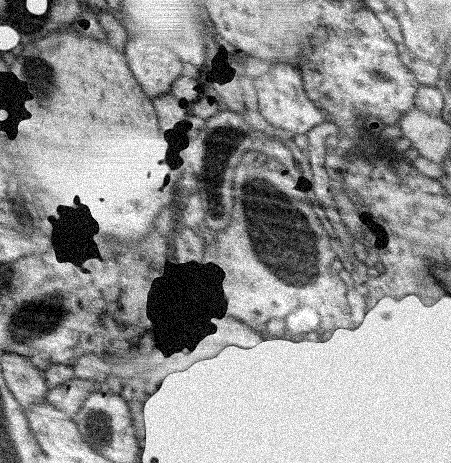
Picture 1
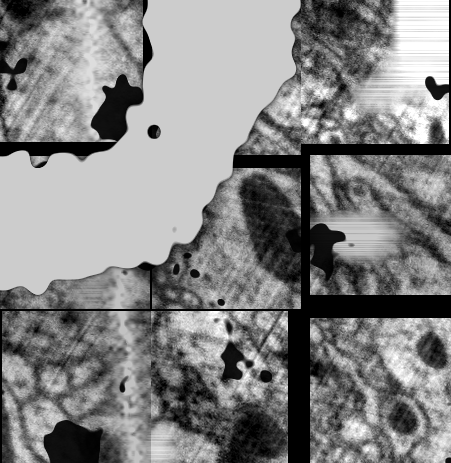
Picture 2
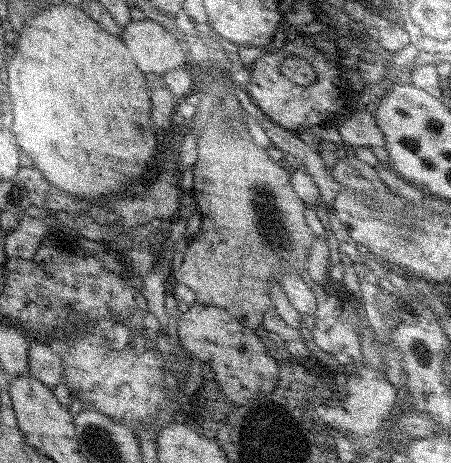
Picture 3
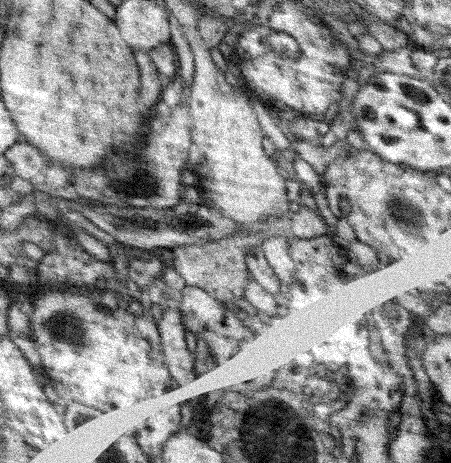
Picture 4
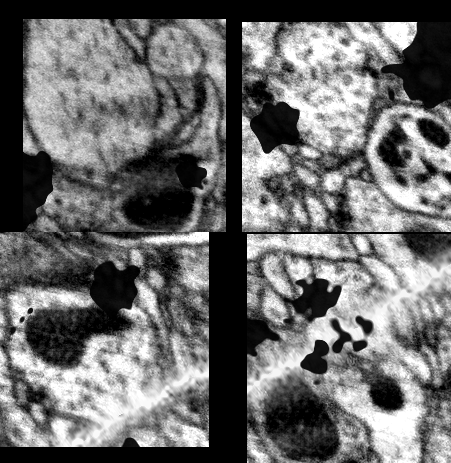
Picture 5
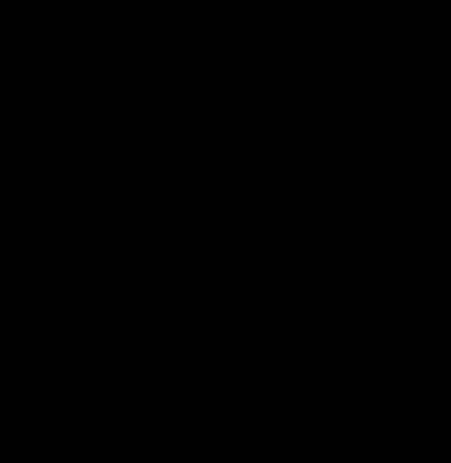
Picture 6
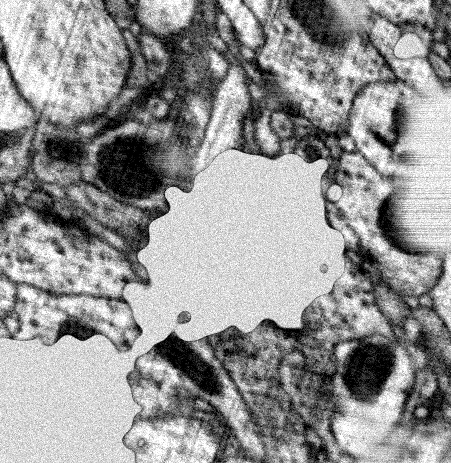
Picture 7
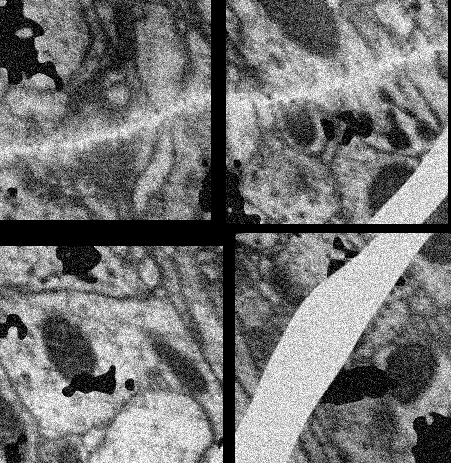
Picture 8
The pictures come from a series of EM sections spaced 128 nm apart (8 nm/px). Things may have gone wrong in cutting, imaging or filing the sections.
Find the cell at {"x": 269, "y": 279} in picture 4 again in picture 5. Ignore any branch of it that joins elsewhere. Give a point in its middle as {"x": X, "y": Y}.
{"x": 273, "y": 274}

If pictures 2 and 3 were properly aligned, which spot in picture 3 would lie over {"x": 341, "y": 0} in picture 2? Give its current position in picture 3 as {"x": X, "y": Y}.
{"x": 344, "y": 19}

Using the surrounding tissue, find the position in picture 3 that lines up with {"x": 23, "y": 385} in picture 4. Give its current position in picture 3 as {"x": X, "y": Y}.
{"x": 35, "y": 405}

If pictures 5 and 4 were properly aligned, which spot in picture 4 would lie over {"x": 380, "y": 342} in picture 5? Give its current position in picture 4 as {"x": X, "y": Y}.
{"x": 360, "y": 356}

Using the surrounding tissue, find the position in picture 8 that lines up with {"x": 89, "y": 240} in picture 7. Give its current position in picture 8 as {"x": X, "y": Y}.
{"x": 63, "y": 212}

